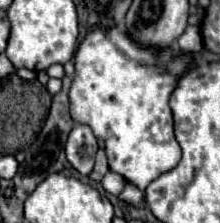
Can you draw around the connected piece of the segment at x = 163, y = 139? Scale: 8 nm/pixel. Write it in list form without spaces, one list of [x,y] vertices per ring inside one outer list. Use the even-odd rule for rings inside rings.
[[[95,27],[77,49],[77,77],[69,91],[73,119],[93,129],[105,147],[109,169],[141,191],[161,173],[171,171],[181,159],[181,147],[173,133],[169,95],[175,89],[177,75],[187,65],[185,55],[171,57],[171,49],[149,51],[137,47],[119,29],[101,31],[101,27]]]

